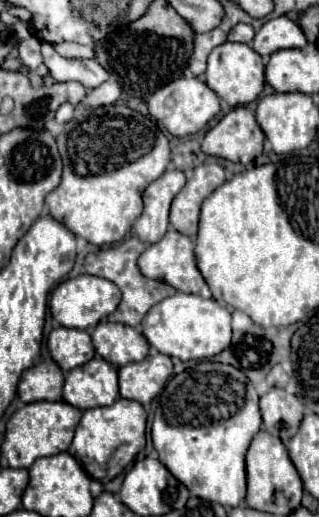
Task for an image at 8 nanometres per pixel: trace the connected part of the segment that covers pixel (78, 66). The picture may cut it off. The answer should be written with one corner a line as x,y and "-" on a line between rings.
42,43
42,57
56,81
80,81
84,87
94,89
104,81
108,81
110,77
108,71
98,61
90,61
90,59
68,61
60,57
54,51
54,47
48,43

